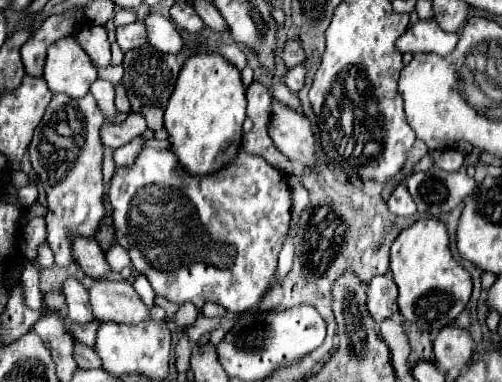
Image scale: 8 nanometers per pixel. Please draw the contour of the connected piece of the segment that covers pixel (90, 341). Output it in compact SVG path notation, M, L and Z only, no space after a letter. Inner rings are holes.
M64 319L64 329L68 331L68 335L72 335L74 341L84 343L84 345L94 345L98 327L100 327L100 323L96 323L96 321L90 321L90 323L80 325L80 323L74 323L70 319Z

